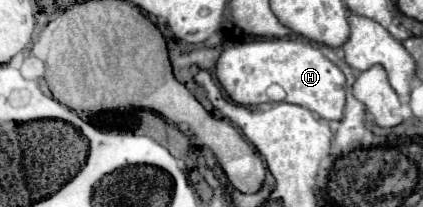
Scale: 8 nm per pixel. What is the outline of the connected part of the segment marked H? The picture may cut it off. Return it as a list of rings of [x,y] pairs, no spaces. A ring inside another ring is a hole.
[[[263,39],[263,41],[249,41],[231,44],[223,49],[217,69],[215,69],[217,81],[225,89],[225,93],[231,97],[233,103],[237,105],[261,105],[261,103],[273,103],[269,97],[269,91],[273,85],[279,85],[285,93],[285,103],[301,105],[313,113],[317,113],[321,119],[327,121],[339,121],[343,117],[343,107],[345,107],[345,75],[343,71],[331,63],[317,47],[313,47],[307,41],[299,39]]]

